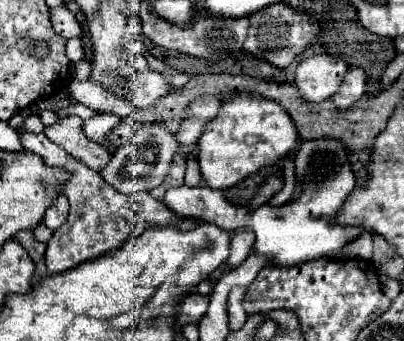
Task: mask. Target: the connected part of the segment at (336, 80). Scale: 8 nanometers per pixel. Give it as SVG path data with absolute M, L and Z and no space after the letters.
M316 54L304 58L296 68L296 86L304 100L322 102L328 100L340 86L348 66L342 58L330 54Z

